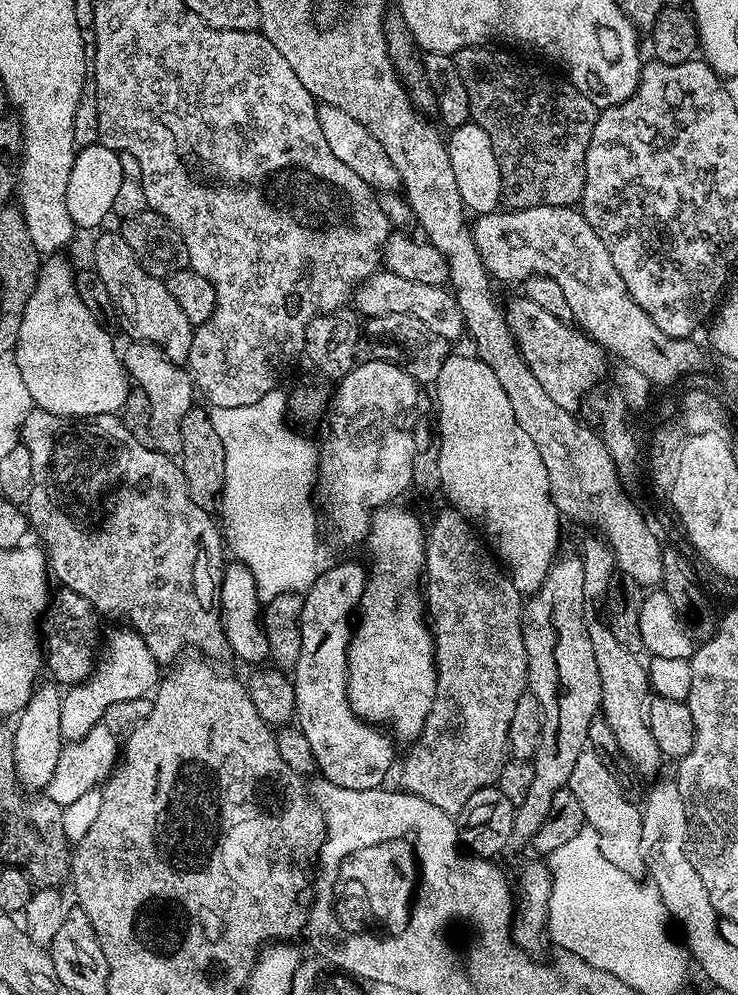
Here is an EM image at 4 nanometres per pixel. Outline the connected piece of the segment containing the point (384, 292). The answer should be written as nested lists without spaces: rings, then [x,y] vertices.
[[[378,270],[354,292],[354,307],[361,317],[402,314],[410,318],[418,318],[423,325],[434,330],[435,334],[449,342],[455,342],[466,329],[462,310],[458,306],[455,296],[444,286],[426,286],[426,282],[409,282],[406,278],[398,278],[398,274],[387,270]]]

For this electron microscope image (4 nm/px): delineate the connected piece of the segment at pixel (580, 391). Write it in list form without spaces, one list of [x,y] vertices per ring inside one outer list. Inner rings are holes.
[[[517,296],[517,300],[510,301],[508,306],[506,304],[506,317],[520,357],[526,366],[530,366],[530,374],[538,378],[542,390],[546,390],[546,395],[552,401],[562,406],[562,410],[579,413],[582,401],[601,383],[600,375],[604,372],[606,359],[604,349],[579,327],[554,318],[554,314],[542,310],[542,306],[530,302],[527,296]]]

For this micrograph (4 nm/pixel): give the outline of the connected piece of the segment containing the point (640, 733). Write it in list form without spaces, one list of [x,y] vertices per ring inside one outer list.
[[[589,619],[588,633],[590,646],[594,650],[594,663],[598,665],[598,678],[602,682],[600,712],[604,720],[610,722],[610,730],[614,730],[614,738],[618,738],[618,746],[622,754],[626,754],[633,769],[641,777],[652,775],[655,777],[657,775],[655,772],[662,763],[662,757],[646,715],[646,701],[650,696],[650,687],[645,661],[640,656],[630,654],[626,646],[620,645],[618,638],[614,638],[614,634],[603,619]]]

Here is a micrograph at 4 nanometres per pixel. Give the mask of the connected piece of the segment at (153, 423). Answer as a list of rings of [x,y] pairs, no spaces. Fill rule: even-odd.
[[[139,342],[129,343],[128,349],[123,349],[122,359],[124,371],[142,389],[146,390],[146,398],[150,398],[150,434],[154,434],[154,447],[158,452],[176,458],[182,450],[182,418],[194,407],[194,385],[191,375],[181,365],[175,364],[156,344],[142,344]]]

